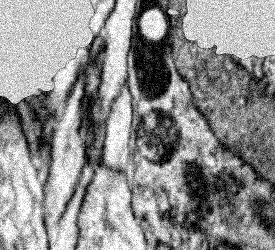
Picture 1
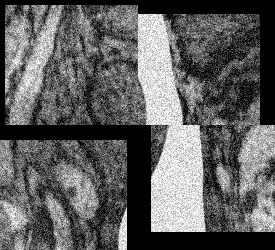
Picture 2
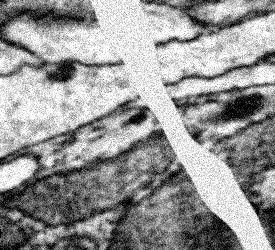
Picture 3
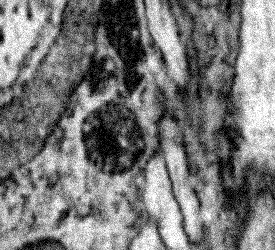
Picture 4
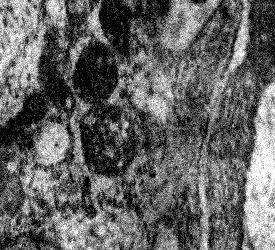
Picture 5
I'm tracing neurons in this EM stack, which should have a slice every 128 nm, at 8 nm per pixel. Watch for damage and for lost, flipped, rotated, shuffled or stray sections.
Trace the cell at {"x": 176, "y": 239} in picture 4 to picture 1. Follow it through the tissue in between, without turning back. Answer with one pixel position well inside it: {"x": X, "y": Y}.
{"x": 116, "y": 148}

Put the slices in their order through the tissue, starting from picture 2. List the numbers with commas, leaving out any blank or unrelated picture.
2, 3, 1, 4, 5

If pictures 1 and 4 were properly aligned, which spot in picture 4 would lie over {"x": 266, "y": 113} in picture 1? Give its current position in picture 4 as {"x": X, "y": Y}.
{"x": 8, "y": 113}

